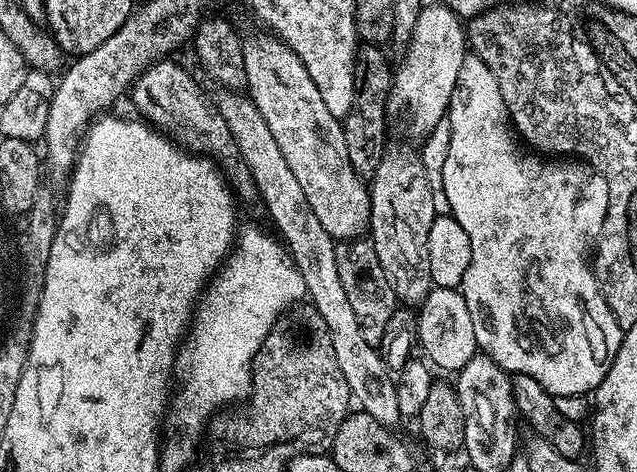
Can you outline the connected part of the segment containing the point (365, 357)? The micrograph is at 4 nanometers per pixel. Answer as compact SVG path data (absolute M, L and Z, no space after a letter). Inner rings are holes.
M226 89L218 93L220 95L213 99L215 107L239 144L239 154L255 179L256 192L269 207L280 231L278 234L303 275L310 302L328 326L337 364L348 382L352 400L359 401L358 406L384 427L398 428L401 416L397 405L397 383L392 372L387 370L386 358L375 352L376 344L364 337L357 313L353 313L353 305L349 305L349 297L345 297L345 285L341 285L341 277L337 274L336 240L325 233L321 221L317 221L317 213L309 209L309 197L305 197L305 189L301 189L297 177L293 177L293 169L289 169L281 149L277 149L277 141L273 141L273 133L269 133L269 125L265 117L261 117L257 105L243 93Z

